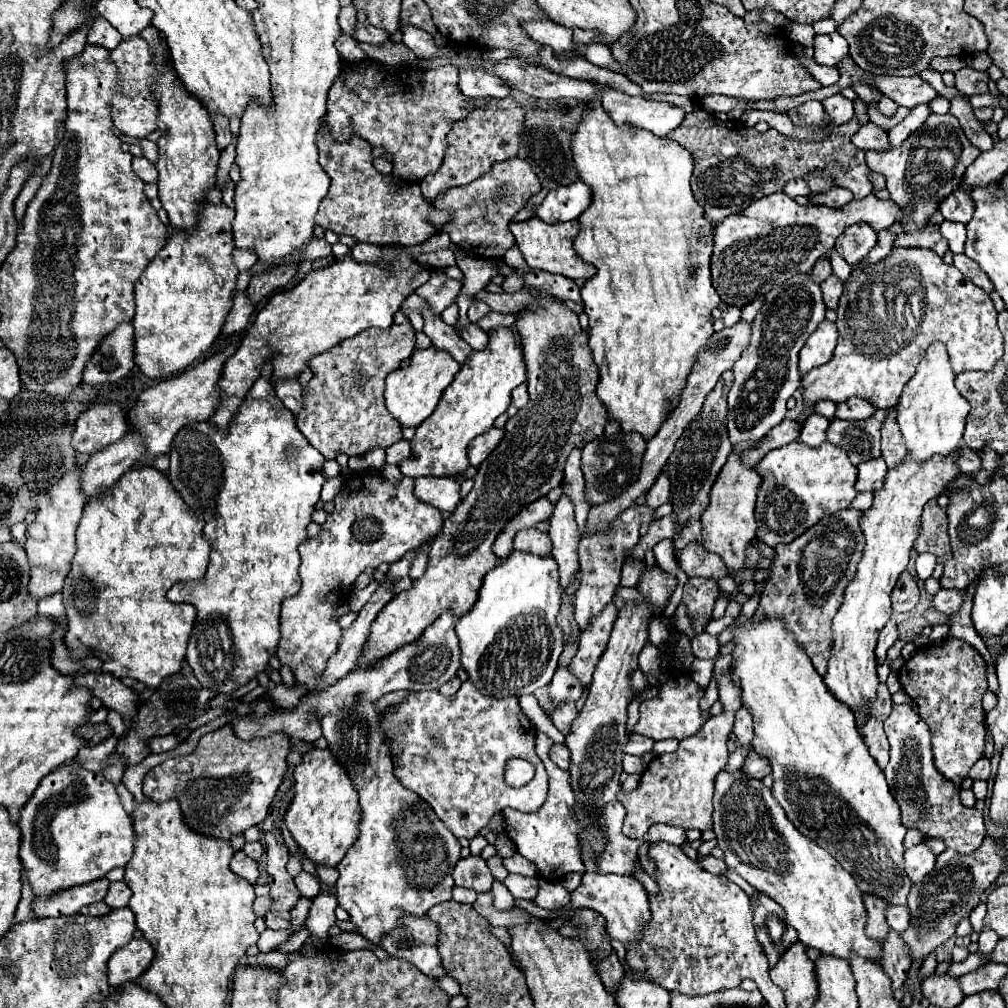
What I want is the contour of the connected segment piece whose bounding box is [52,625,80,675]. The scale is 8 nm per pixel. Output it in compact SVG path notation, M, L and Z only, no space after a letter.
M56 625L54 633L52 633L52 643L54 643L54 651L52 651L52 665L64 673L64 675L72 675L80 669L80 663L78 661L72 661L70 655L68 655L68 649L62 641L64 637L64 629L60 625Z

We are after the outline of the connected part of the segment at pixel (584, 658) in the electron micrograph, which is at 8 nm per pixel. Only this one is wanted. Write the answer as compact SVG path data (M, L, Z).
M606 605L602 609L600 617L592 619L592 625L580 633L580 643L578 643L578 653L572 657L568 671L580 679L580 683L590 689L592 683L592 673L608 645L608 635L612 631L612 625L616 621L616 605Z

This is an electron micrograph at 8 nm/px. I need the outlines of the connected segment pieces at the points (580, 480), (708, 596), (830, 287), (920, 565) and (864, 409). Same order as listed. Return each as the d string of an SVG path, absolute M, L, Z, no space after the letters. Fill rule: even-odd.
M572 451L568 461L566 461L566 477L562 483L562 491L564 491L564 495L570 497L570 501L576 507L576 523L578 523L578 529L582 535L590 505L588 505L588 499L584 495L584 475L580 469L580 451Z
M696 577L696 579L688 579L688 583L684 585L682 603L686 603L688 613L696 619L698 633L712 619L712 609L718 595L720 595L718 583L712 579Z
M830 275L820 287L822 287L822 293L824 293L824 303L826 303L826 307L836 311L836 309L838 309L838 299L840 299L842 289L844 289L842 281L840 281L838 277Z
M932 553L918 555L918 559L916 559L916 571L918 571L920 579L928 579L932 575L934 567L936 567L936 555L932 555Z
M850 397L848 401L842 401L838 403L838 409L836 409L836 417L838 419L866 419L874 413L876 409L864 401L864 399L858 399L858 397Z

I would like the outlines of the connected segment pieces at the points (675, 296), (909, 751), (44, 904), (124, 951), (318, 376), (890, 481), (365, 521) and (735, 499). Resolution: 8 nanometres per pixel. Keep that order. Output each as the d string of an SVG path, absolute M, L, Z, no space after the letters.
M586 101L584 105L586 105L586 109L580 117L580 123L578 123L576 131L572 133L572 145L570 147L572 147L578 179L584 181L592 189L592 203L578 217L580 233L574 239L574 249L584 261L590 261L598 269L594 279L588 279L586 285L582 287L584 311L590 317L590 349L592 349L592 355L594 355L594 363L600 369L600 383L598 383L596 393L604 401L610 417L620 421L620 427L622 427L624 433L638 431L648 441L656 435L656 431L660 429L660 425L668 417L668 411L670 411L672 403L680 397L680 393L684 389L684 383L686 383L686 377L690 373L690 367L696 361L698 349L702 345L706 345L708 337L714 333L712 323L708 319L712 309L716 309L720 305L720 297L718 297L716 289L712 287L712 277L710 277L714 223L704 217L704 209L698 205L698 201L692 195L688 179L692 177L694 157L688 153L688 149L684 149L682 145L676 145L670 139L660 139L660 137L648 133L646 129L636 129L634 125L616 125L608 117L608 113L604 113L604 107L600 105L600 101Z
M902 703L892 705L892 713L884 721L884 731L890 741L890 763L884 769L888 787L902 809L902 823L922 831L924 837L940 837L946 847L958 853L972 853L980 847L986 835L984 813L980 809L968 809L960 803L960 791L940 773L936 773L932 749L930 749L930 729L918 717L918 713Z
M104 877L100 881L92 881L88 885L78 885L58 895L52 895L48 901L34 901L32 909L36 917L58 917L58 915L74 915L82 907L98 903L104 899L110 881Z
M132 939L126 947L118 949L108 961L108 983L112 989L126 981L138 979L152 963L154 949L146 939Z
M410 323L392 325L390 329L366 329L310 361L314 377L304 387L304 405L296 415L296 425L326 459L336 459L342 453L360 457L374 447L388 449L402 439L402 427L384 403L384 379L412 355L414 343Z
M956 453L948 457L932 457L926 463L916 463L908 455L896 469L888 471L884 487L874 491L872 507L862 513L860 529L864 533L866 545L858 563L858 571L852 583L846 587L844 603L832 621L834 643L828 671L824 675L826 687L850 709L876 697L876 687L880 683L876 677L874 657L876 633L888 623L892 615L890 593L898 581L898 575L908 565L908 555L918 537L920 515L926 501L938 497L956 473Z
M346 463L340 465L342 469L342 489L340 493L334 497L334 511L328 515L326 523L322 525L320 533L312 539L306 539L300 545L300 577L302 577L302 587L294 597L284 599L282 603L282 615L280 615L280 643L278 643L278 659L282 665L288 665L294 675L296 675L296 683L306 685L308 689L312 689L316 685L316 679L320 677L320 673L326 667L328 657L336 651L338 641L342 637L342 629L338 625L338 621L332 619L332 609L344 599L348 597L356 577L366 569L366 567L378 567L380 563L396 563L400 561L408 551L420 549L422 545L430 543L442 529L442 511L422 503L420 499L414 497L414 479L410 477L402 477L400 483L390 483L388 479L384 479L382 475L372 475L372 473L346 473Z
M736 445L732 455L728 457L726 465L722 467L712 493L710 493L710 505L702 513L702 545L720 555L726 563L726 567L732 573L740 573L746 569L746 553L756 539L756 517L754 517L754 503L756 503L756 491L760 487L760 475L754 469L744 469L740 463L740 453L748 449L750 445Z

